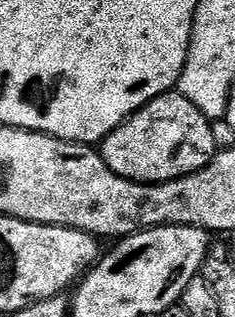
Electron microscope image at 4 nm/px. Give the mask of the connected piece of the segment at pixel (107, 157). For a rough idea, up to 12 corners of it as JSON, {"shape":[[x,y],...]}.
{"shape":[[179,90],[139,108],[98,151],[161,184],[216,155],[212,121]]}

